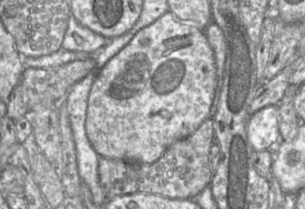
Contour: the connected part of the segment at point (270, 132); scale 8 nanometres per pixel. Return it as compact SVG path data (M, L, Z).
M276 105L266 106L251 115L247 137L254 151L272 150L280 142L279 116Z

